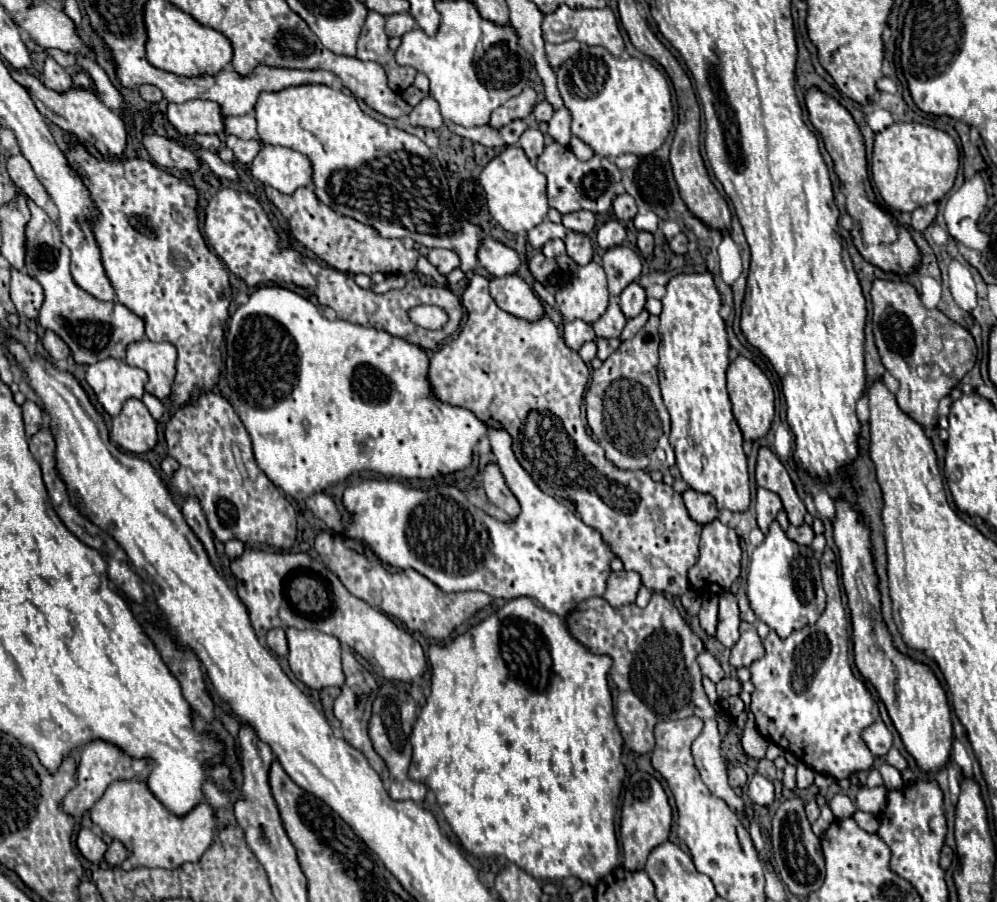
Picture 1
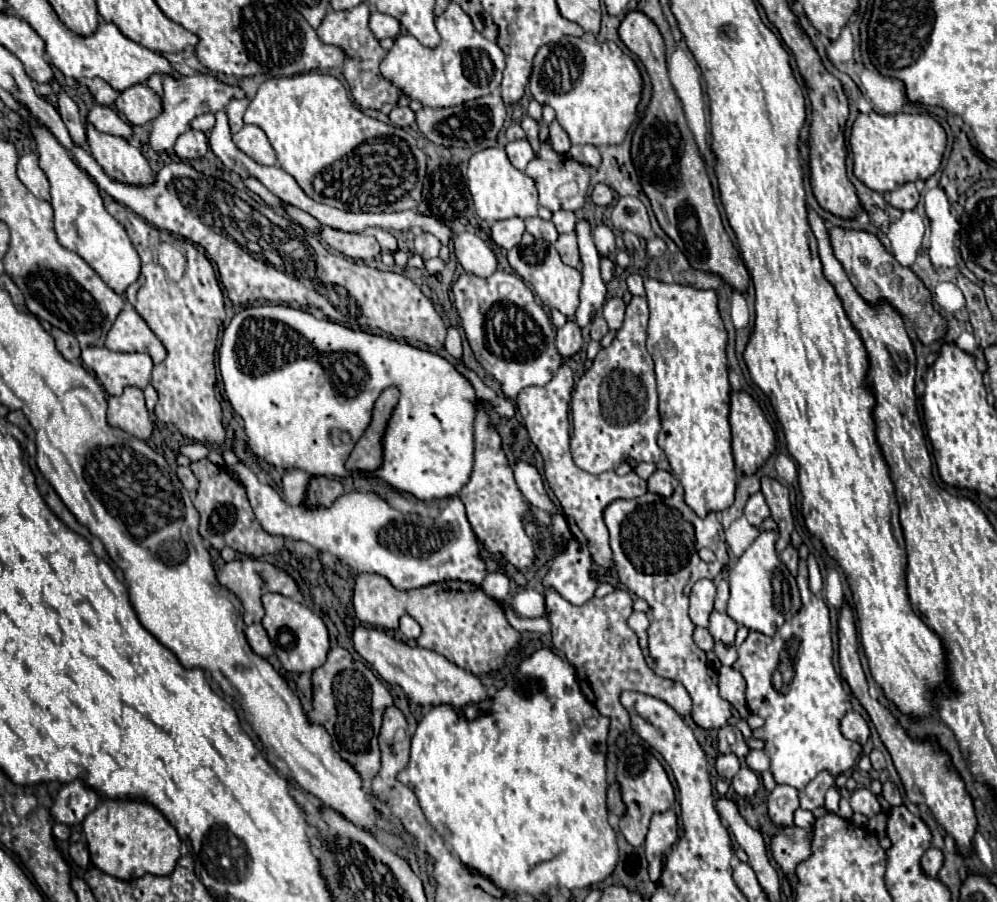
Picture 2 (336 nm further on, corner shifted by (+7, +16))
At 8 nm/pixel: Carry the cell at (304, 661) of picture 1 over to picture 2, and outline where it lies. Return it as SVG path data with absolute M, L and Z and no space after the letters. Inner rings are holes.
M267 592L263 594L261 600L265 606L263 626L273 642L275 654L281 660L283 668L287 672L313 672L315 668L325 664L329 652L329 634L325 622L317 614L313 614L307 606L295 602L293 598Z

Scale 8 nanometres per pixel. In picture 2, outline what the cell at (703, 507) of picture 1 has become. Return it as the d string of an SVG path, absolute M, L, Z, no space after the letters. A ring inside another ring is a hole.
M657 470L653 476L651 476L651 492L653 494L659 494L659 496L665 496L669 498L673 494L673 490L679 486L679 482L673 478L673 474L665 472L665 470Z

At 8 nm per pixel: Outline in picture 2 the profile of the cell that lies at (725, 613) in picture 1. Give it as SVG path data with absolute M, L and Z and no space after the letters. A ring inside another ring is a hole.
M699 580L691 590L691 604L689 604L689 618L695 626L709 626L709 616L713 612L715 602L715 582L713 580Z

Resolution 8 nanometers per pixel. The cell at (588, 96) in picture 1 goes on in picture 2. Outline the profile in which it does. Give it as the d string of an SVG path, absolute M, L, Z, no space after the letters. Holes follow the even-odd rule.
M563 36L539 48L529 88L539 104L549 104L557 112L557 122L565 128L573 144L621 144L637 118L643 78L633 62L615 42L587 42L581 36Z

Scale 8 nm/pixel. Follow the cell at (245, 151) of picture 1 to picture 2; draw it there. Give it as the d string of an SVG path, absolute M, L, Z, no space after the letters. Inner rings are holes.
M243 98L243 100L231 100L227 104L227 118L229 118L229 126L231 126L231 132L237 134L245 122L243 122L243 114L245 114L245 108L247 108L249 100Z

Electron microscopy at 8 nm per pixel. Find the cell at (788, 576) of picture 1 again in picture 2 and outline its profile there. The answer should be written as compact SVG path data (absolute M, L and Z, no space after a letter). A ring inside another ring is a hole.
M763 530L729 572L731 598L727 604L727 614L737 624L767 636L773 636L785 620L791 620L801 610L801 594L795 576L785 568L785 564L781 564L781 558L775 550L775 540L775 530Z

